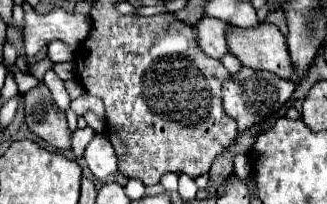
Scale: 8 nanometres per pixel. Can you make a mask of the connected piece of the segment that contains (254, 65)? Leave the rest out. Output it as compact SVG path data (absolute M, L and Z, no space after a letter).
M260 23L250 29L232 27L228 31L228 47L230 53L242 61L242 65L254 71L270 71L282 79L290 79L296 85L306 79L306 75L300 77L294 73L286 37L276 25Z

